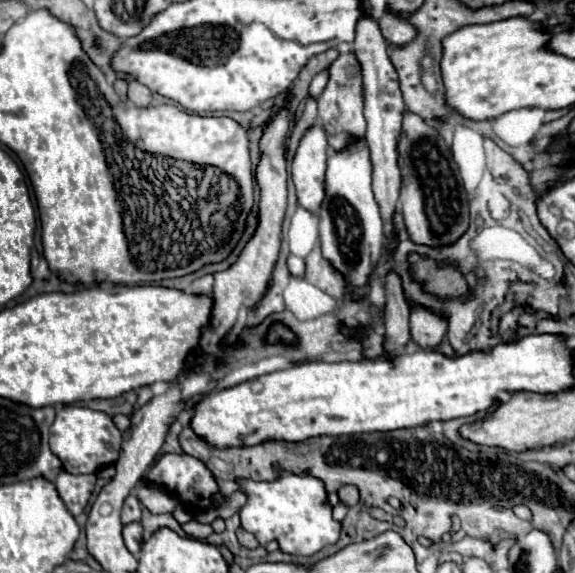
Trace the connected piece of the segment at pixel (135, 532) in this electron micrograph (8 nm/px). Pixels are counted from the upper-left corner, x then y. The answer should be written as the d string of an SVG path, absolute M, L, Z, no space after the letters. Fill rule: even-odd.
M141 523L125 525L123 527L123 539L125 539L127 549L133 555L139 555L139 547L141 547L141 541L143 541L143 527L141 527Z

